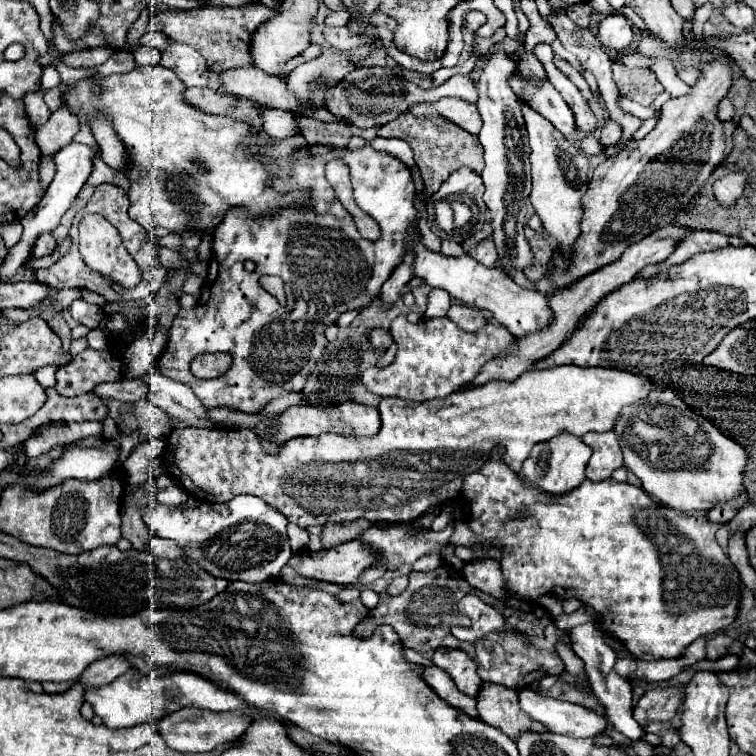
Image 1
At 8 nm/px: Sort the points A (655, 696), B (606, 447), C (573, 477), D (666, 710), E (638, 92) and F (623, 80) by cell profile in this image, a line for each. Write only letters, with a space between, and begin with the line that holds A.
A D
B
C
E F

